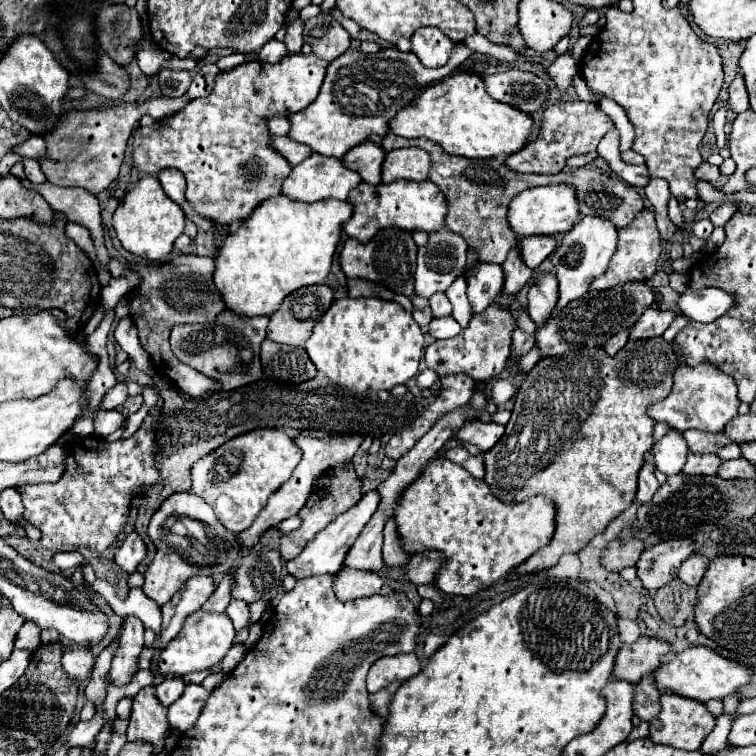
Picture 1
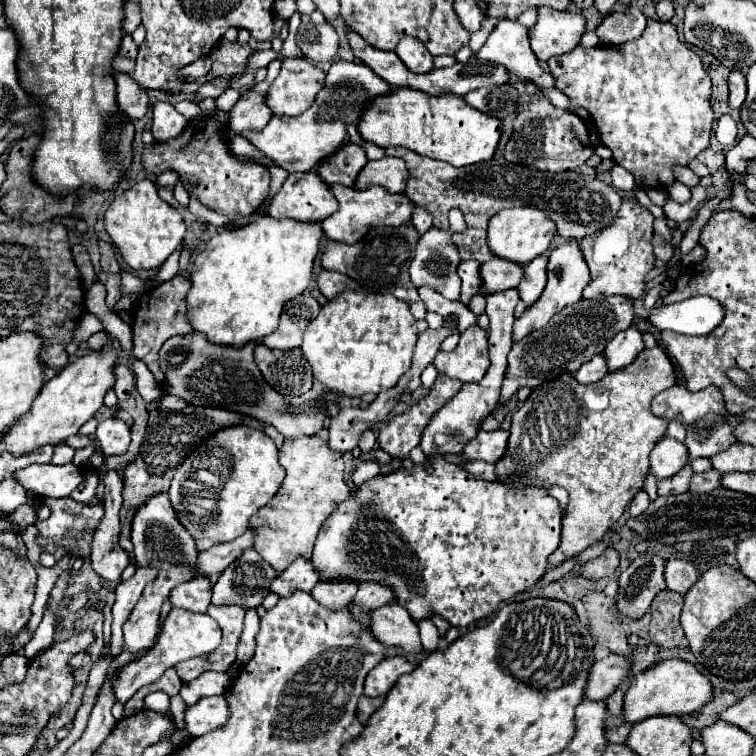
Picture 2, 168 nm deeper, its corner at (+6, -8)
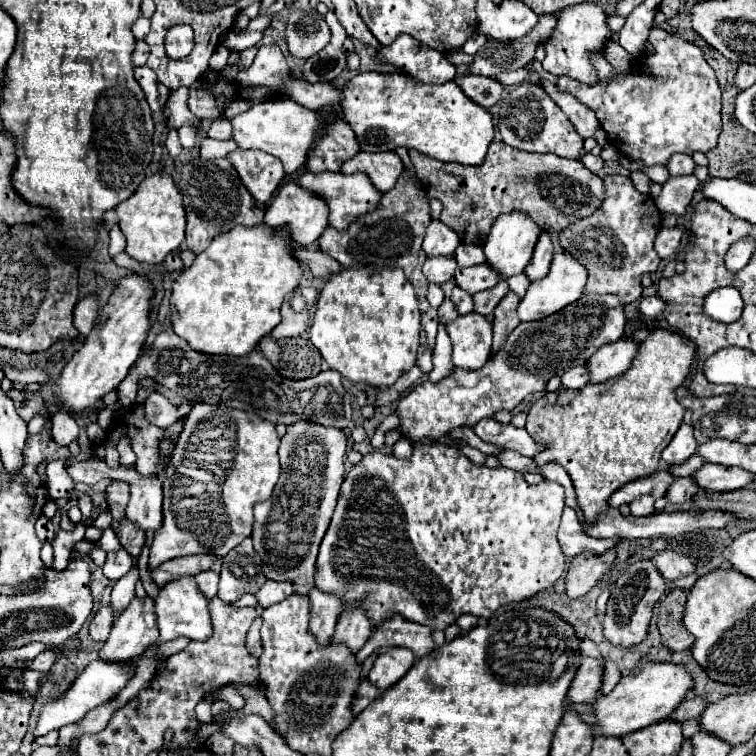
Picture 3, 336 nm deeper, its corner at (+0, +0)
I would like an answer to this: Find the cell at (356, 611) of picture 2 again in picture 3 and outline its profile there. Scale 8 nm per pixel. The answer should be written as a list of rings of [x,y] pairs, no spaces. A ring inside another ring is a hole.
[[[354,604],[354,608],[348,608],[340,614],[334,640],[348,644],[352,652],[358,652],[366,644],[370,634],[372,634],[372,620],[366,614],[366,608]]]

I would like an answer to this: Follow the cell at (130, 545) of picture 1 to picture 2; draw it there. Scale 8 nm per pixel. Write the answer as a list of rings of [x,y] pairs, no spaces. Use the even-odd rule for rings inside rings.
[[[108,470],[102,482],[106,488],[104,500],[102,500],[104,520],[100,520],[100,524],[96,526],[96,534],[90,548],[90,560],[98,576],[110,582],[118,582],[124,568],[130,564],[128,554],[118,544],[118,534],[120,534],[118,512],[122,506],[122,494],[120,494],[122,484],[114,470]]]

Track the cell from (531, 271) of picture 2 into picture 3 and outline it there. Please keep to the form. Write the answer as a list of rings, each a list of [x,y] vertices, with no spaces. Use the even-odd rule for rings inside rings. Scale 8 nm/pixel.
[[[544,232],[540,238],[538,238],[538,244],[534,248],[534,256],[530,260],[530,264],[526,266],[524,274],[530,278],[530,282],[536,282],[536,280],[542,280],[546,274],[548,274],[548,268],[550,268],[550,262],[552,262],[552,242],[550,242],[550,236]]]

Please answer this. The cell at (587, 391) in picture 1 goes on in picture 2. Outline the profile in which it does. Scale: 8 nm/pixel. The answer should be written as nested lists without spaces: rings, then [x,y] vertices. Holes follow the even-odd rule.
[[[650,348],[642,350],[634,364],[630,364],[624,370],[606,374],[598,386],[608,392],[608,406],[604,410],[590,410],[584,404],[584,392],[586,386],[578,384],[572,374],[562,374],[560,378],[546,382],[538,388],[532,390],[530,398],[524,402],[520,410],[512,416],[512,428],[510,428],[510,440],[508,440],[508,452],[506,456],[496,464],[496,474],[498,480],[506,486],[526,486],[532,484],[536,488],[546,488],[552,484],[558,484],[568,490],[570,494],[570,504],[568,512],[562,518],[562,542],[558,550],[550,556],[550,564],[556,566],[588,546],[596,544],[602,540],[606,530],[622,516],[624,508],[644,488],[644,480],[650,472],[650,452],[656,446],[660,438],[664,438],[666,420],[660,420],[658,416],[652,414],[650,402],[656,394],[662,390],[670,388],[676,384],[676,372],[670,356],[660,348]]]

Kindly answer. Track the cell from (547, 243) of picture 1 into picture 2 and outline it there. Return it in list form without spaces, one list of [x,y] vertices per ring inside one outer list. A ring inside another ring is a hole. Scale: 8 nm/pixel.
[[[494,258],[490,262],[484,262],[480,266],[480,292],[482,294],[492,294],[492,292],[502,292],[502,290],[510,290],[516,288],[520,284],[524,276],[522,266],[518,264],[510,264],[508,260],[500,260]]]

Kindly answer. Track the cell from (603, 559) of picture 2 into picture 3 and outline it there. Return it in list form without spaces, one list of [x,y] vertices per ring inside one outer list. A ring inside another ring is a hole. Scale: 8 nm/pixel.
[[[610,548],[604,554],[582,552],[572,558],[568,574],[566,574],[566,592],[570,598],[584,596],[596,582],[602,580],[606,572],[614,566],[616,550]]]

